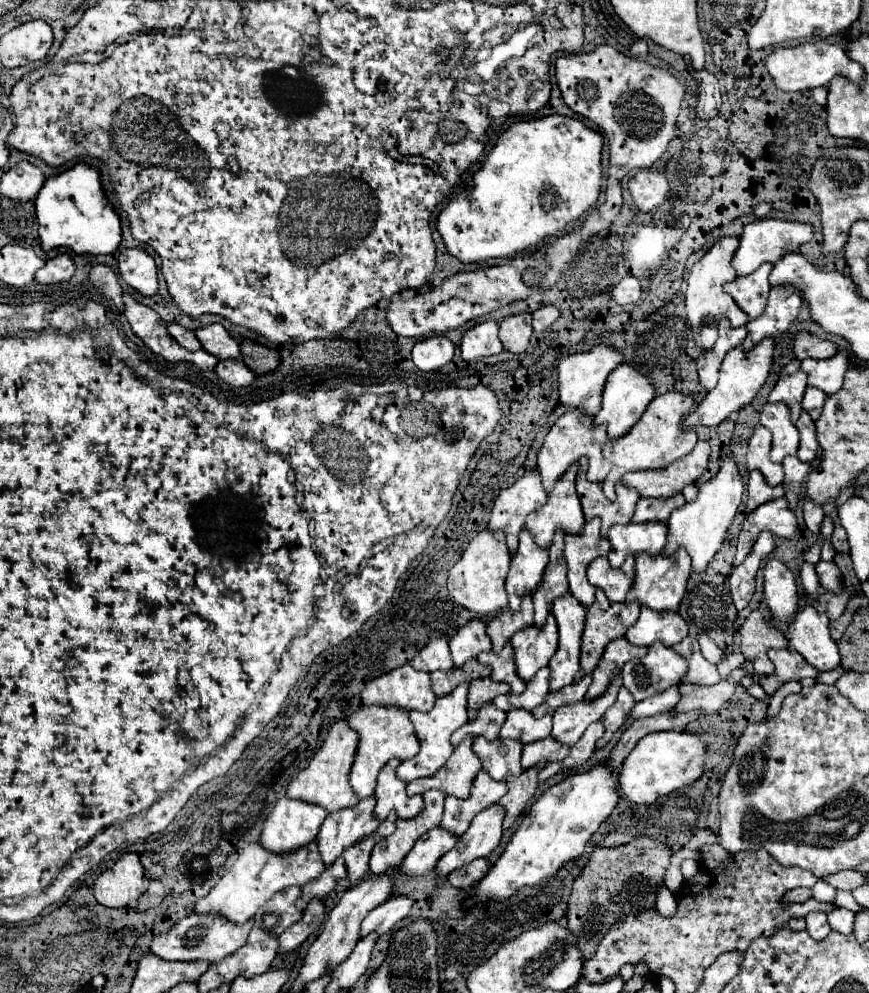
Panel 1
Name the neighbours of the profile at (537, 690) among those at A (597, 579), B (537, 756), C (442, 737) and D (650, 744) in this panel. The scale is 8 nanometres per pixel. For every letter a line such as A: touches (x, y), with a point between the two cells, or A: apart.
A: apart
B: apart
C: apart
D: apart

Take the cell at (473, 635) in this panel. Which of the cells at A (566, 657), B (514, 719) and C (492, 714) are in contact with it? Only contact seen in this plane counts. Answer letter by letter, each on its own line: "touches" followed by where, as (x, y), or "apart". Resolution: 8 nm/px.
A: apart
B: apart
C: apart

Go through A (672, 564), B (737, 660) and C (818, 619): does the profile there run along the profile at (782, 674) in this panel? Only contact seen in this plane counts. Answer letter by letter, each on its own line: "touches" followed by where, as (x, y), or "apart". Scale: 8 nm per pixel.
A: apart
B: apart
C: touches (804, 658)

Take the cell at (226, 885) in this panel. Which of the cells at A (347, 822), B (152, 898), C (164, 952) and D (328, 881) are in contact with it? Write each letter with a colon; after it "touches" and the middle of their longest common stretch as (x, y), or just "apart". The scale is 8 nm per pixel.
A: touches (318, 855)
B: apart
C: touches (221, 917)
D: touches (313, 881)

